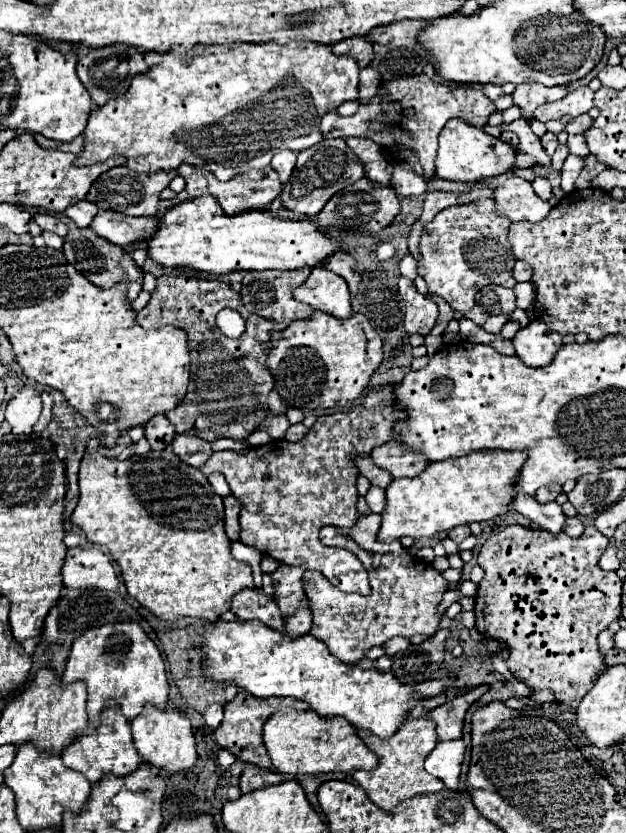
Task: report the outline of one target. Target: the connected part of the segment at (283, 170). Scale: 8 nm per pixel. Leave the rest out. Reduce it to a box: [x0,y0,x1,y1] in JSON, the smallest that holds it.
[272,150,296,184]

